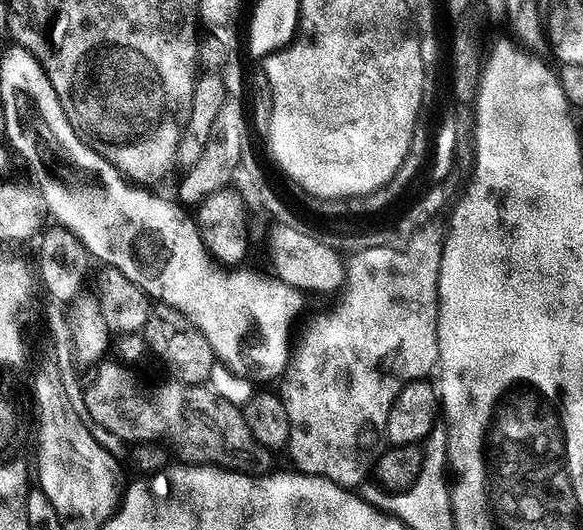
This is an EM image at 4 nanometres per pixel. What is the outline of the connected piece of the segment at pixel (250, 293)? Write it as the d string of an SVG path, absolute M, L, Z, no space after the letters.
M129 184L126 188L126 194L102 194L102 198L94 198L94 206L54 206L48 212L49 217L53 219L59 226L63 226L68 232L72 232L82 243L91 259L102 261L106 266L114 266L120 272L124 272L124 276L128 276L128 280L132 280L132 284L136 284L143 292L147 294L155 303L176 308L180 312L184 312L184 316L188 316L188 320L192 320L192 324L196 324L196 328L200 328L200 332L207 338L208 344L214 349L214 357L219 363L222 362L234 374L247 374L250 378L275 378L281 379L285 375L288 367L292 362L292 346L290 350L290 334L288 332L288 320L290 318L290 304L293 295L283 283L276 283L261 278L254 270L246 270L247 268L227 268L211 258L210 253L206 250L206 245L202 243L202 237L198 235L198 228L193 217L186 218L186 214L181 205L169 202L166 198L157 198L154 192L143 188L137 184Z

